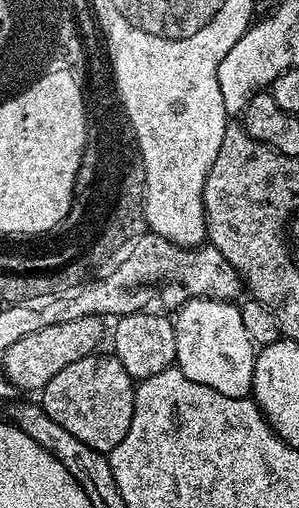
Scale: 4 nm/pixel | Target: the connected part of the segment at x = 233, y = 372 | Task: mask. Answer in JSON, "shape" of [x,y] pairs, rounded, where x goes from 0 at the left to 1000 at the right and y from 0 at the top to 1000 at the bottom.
{"shape":[[[699,585],[629,593],[605,608],[585,610],[582,659],[582,719],[622,738],[622,746],[649,746],[649,754],[676,754],[676,762],[716,762],[716,770],[742,778],[823,781],[839,776],[863,687],[843,677],[836,659],[823,659],[799,598]]]}

